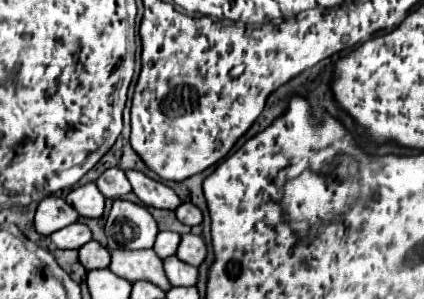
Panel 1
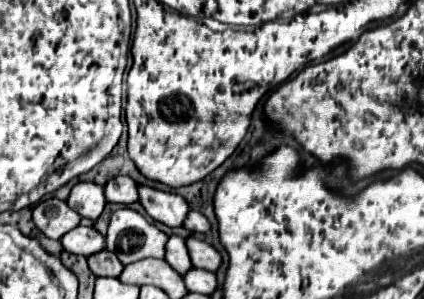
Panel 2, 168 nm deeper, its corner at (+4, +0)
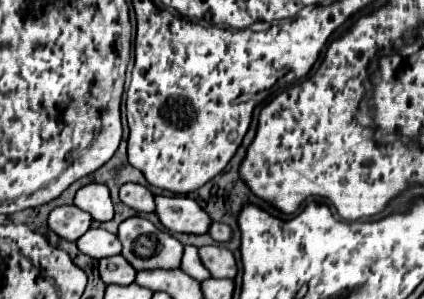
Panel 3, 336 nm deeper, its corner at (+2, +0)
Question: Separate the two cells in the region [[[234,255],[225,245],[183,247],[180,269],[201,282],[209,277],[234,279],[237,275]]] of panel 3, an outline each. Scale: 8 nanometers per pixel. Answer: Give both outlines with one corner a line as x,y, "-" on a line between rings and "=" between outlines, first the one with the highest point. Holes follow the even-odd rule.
186,245
183,247
179,268
198,282
211,277
208,269
202,265
202,260
200,260
198,248
196,246
=
225,245
204,246
198,248
202,265
214,278
234,279
237,275
234,255

